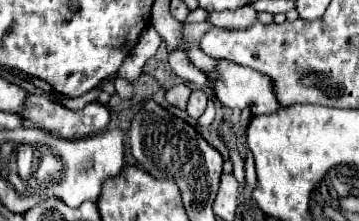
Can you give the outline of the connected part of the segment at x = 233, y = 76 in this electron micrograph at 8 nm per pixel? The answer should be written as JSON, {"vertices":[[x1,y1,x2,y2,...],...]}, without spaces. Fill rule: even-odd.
{"vertices":[[217,63,217,99,231,109,249,109,253,115,271,115,279,111,279,101,275,97,275,87,263,77,263,73,239,71,247,69,237,63]]}

